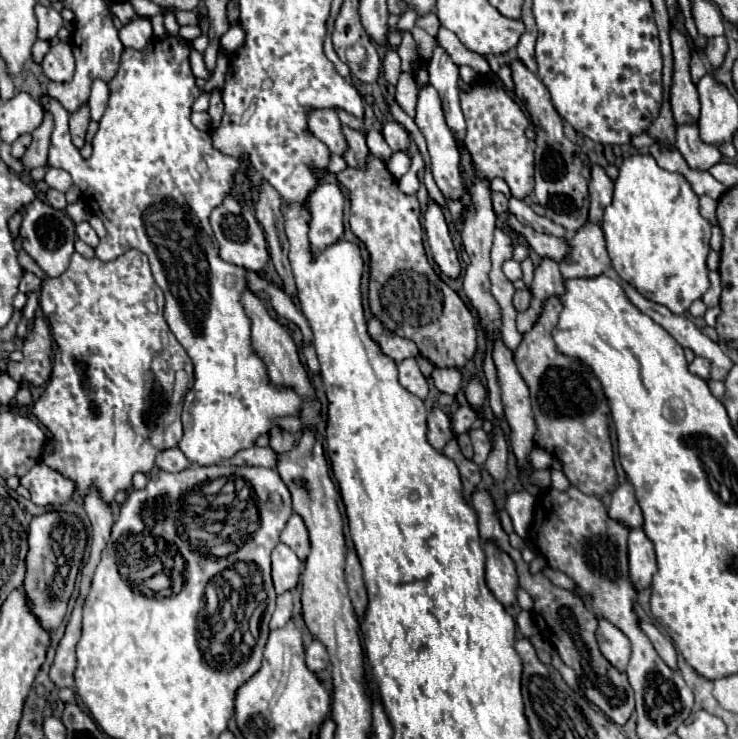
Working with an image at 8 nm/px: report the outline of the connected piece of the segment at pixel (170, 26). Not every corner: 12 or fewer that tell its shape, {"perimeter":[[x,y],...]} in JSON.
{"perimeter":[[174,8],[164,14],[164,28],[178,36],[180,24],[176,22]]}

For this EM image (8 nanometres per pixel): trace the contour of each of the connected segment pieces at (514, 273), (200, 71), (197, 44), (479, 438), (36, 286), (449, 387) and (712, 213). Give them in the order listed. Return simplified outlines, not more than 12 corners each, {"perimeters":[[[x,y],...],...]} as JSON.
{"perimeters":[[[508,260],[502,270],[508,280],[522,278],[520,264]],[[194,48],[190,68],[198,78],[210,80],[212,72],[204,64],[204,56]],[[208,20],[200,22],[202,36],[198,36],[192,46],[198,52],[208,48]],[[470,430],[474,462],[482,466],[490,452],[488,434]],[[24,272],[20,292],[40,290],[42,280],[32,272]],[[434,368],[432,380],[440,392],[454,396],[462,376],[454,368]],[[700,196],[700,214],[716,222],[716,200]]]}

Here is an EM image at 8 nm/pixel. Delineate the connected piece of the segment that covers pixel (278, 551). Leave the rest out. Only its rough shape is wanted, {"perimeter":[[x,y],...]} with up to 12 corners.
{"perimeter":[[286,544],[272,550],[276,594],[298,584],[302,564]]}

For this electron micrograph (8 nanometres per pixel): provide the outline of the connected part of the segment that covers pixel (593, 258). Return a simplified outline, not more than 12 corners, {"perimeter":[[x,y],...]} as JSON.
{"perimeter":[[586,222],[568,240],[562,278],[612,272],[606,238]]}

